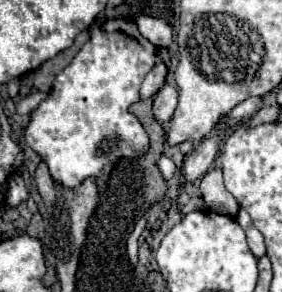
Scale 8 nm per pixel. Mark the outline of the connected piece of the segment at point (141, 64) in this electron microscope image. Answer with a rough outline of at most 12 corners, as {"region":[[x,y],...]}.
{"region":[[127,17],[89,41],[25,143],[77,189],[149,151],[129,105],[157,47]]}

